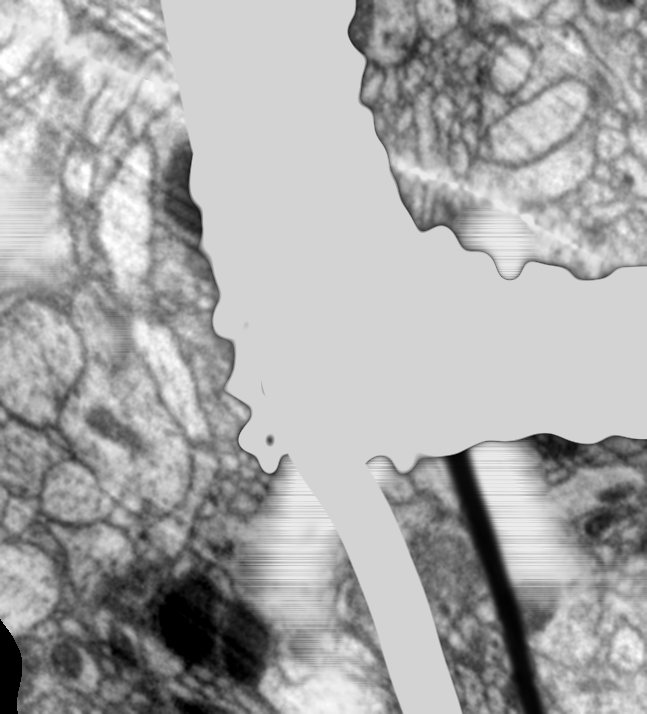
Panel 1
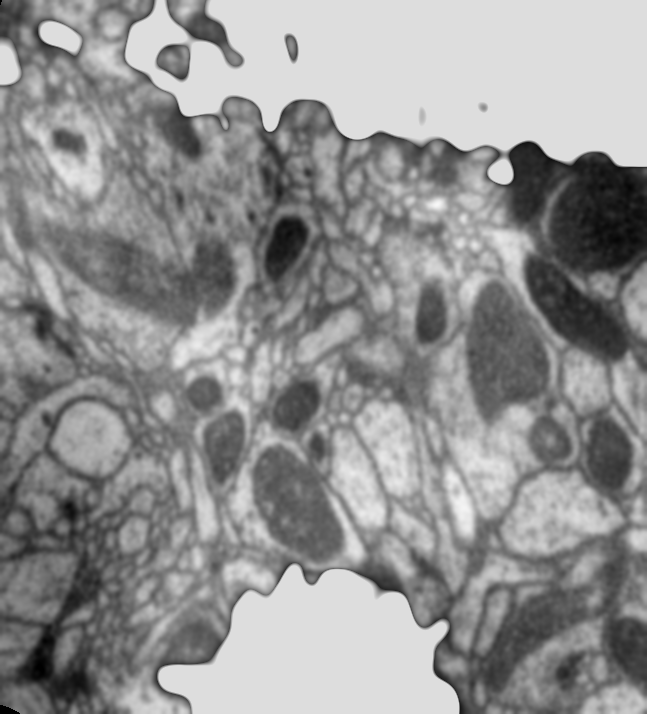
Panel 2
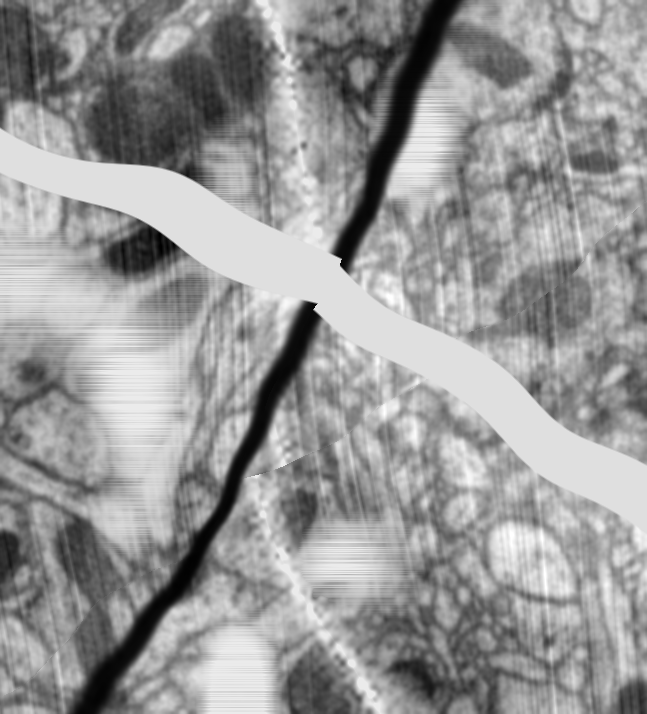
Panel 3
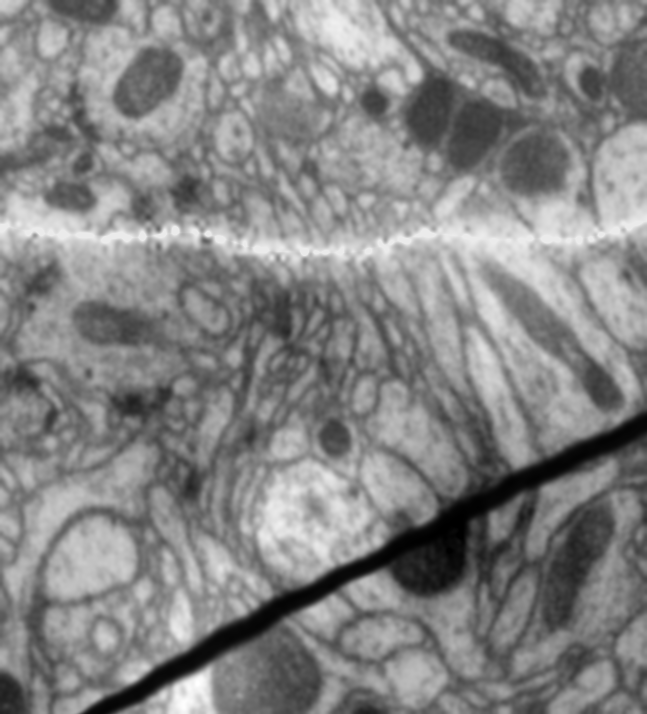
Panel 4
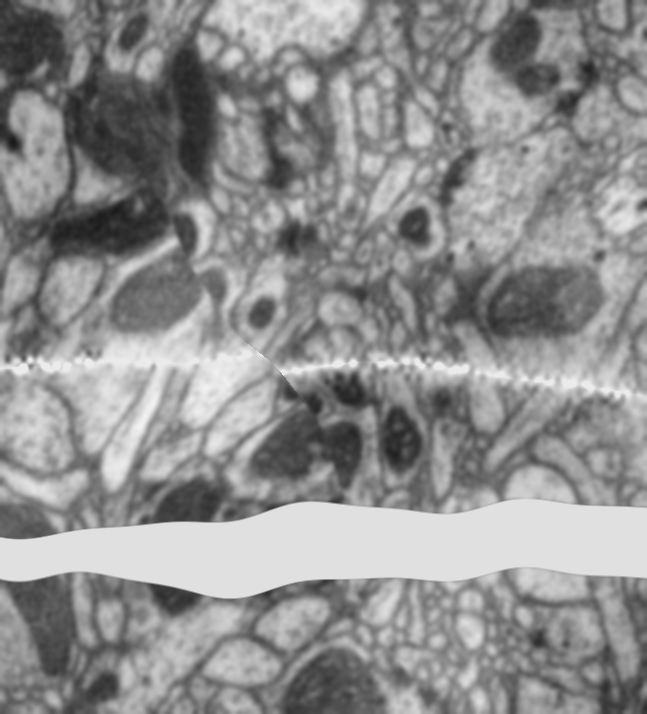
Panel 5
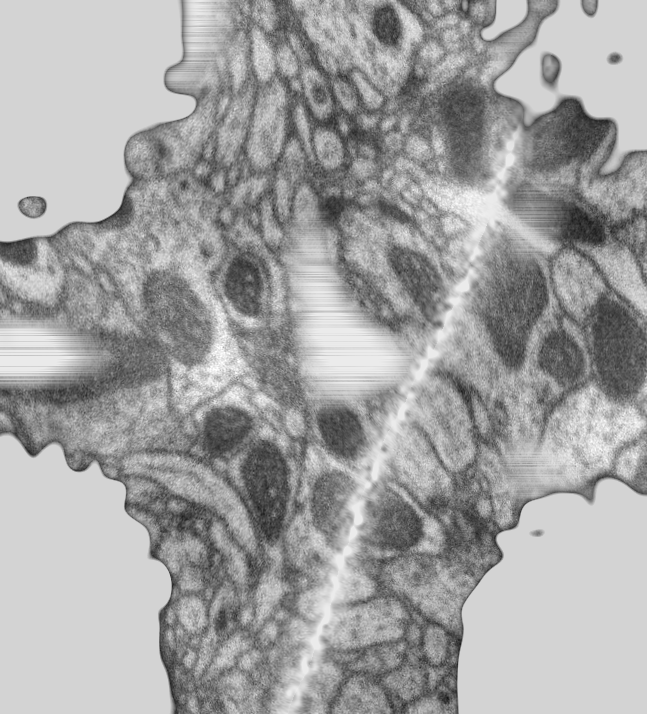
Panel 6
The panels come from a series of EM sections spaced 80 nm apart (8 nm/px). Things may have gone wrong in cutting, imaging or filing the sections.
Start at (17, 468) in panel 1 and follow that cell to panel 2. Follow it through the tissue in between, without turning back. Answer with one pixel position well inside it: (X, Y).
(612, 458)

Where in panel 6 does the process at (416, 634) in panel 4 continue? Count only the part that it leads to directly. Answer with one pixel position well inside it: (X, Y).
(382, 620)

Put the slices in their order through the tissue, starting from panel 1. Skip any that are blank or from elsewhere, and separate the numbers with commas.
1, 4, 3, 5, 2, 6

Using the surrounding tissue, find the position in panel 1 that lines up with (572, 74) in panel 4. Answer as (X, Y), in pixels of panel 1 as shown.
(81, 664)

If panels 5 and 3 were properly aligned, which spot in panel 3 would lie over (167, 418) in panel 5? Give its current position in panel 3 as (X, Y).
(195, 464)

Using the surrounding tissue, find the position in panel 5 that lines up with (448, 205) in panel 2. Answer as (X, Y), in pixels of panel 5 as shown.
(267, 200)

